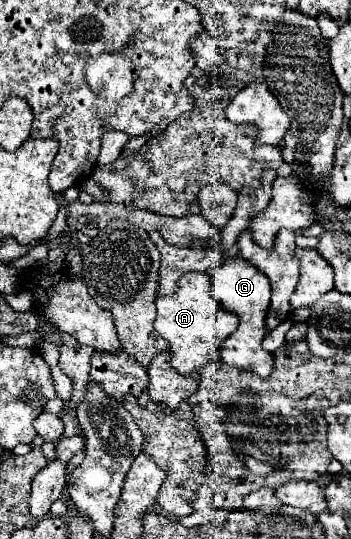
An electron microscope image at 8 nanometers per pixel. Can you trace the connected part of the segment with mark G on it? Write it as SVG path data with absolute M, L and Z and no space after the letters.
M240 256L230 258L212 272L212 290L214 290L214 296L222 302L222 306L226 310L232 310L240 318L238 330L234 334L230 334L230 338L226 338L226 342L222 342L220 358L230 366L250 370L250 372L258 374L260 378L268 378L272 372L274 358L270 352L266 352L262 348L262 340L268 334L266 316L268 304L270 304L270 282L268 282L266 274L262 274L256 266L252 266L250 262L246 262Z

